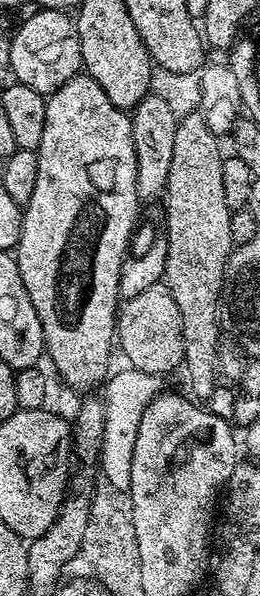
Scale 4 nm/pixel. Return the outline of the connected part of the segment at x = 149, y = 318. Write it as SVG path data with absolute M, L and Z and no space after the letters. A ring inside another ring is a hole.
M164 282L148 286L148 290L136 294L118 309L116 321L116 344L126 355L125 363L144 374L165 377L165 372L174 372L183 367L184 330L180 322L180 309L172 299L172 290Z

